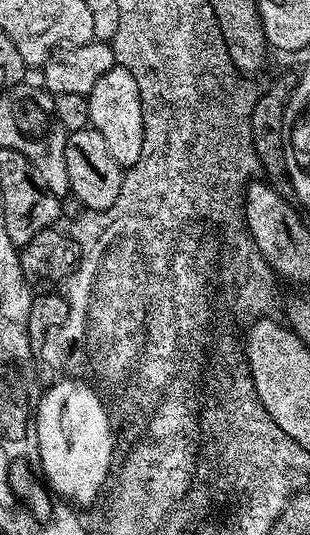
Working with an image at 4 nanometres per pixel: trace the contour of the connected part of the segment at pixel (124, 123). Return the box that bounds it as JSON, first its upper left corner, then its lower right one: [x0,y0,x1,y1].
[88,65,144,169]

